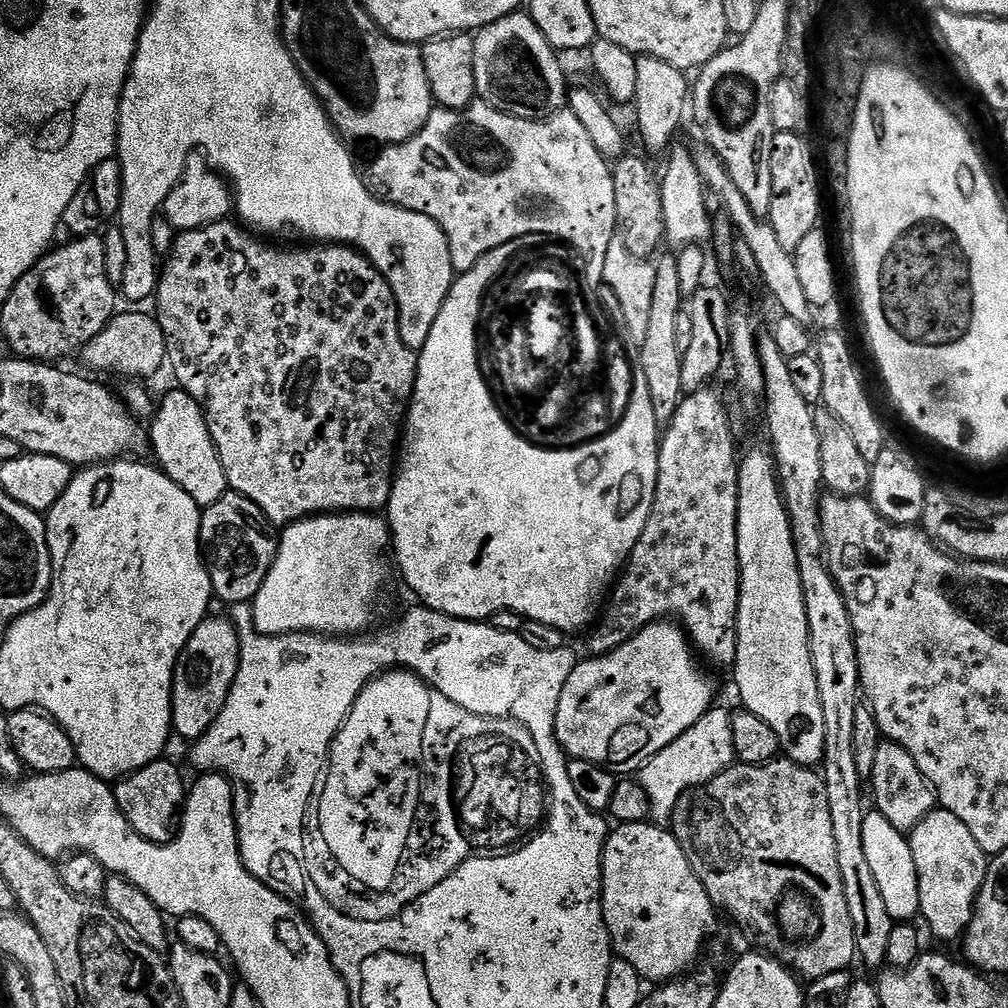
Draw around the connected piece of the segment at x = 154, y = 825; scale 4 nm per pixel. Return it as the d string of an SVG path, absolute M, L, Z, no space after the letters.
M168 758L155 760L131 776L125 776L115 785L114 791L120 813L143 840L155 844L168 844L176 839L184 811L186 783L184 784L179 770L168 761Z

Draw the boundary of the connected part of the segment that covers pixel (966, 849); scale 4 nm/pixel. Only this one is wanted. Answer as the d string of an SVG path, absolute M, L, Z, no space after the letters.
M937 806L933 812L926 814L918 826L908 836L910 854L914 858L914 870L918 878L918 890L920 891L920 911L919 915L924 916L928 923L928 928L940 940L959 941L967 932L972 915L976 913L976 899L982 890L982 882L988 873L990 857L984 853L982 846L978 846L974 834L954 814L950 814L946 809Z

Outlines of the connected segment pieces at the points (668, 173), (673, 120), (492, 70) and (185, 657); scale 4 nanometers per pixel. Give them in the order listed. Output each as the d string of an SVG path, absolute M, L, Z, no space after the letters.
M673 143L667 149L668 161L664 164L664 176L662 172L659 177L664 239L669 245L672 243L676 250L703 245L704 240L711 241L714 236L714 216L708 213L709 197L706 195L704 179L702 174L698 174L698 166L692 157L692 148L680 143Z
M637 56L638 94L634 101L636 124L640 127L640 136L652 152L663 153L677 139L676 131L684 120L684 112L690 108L690 80L687 80L685 69L670 66L662 58Z
M520 10L514 11L506 18L498 18L498 22L479 29L474 39L474 82L476 95L483 103L494 106L499 112L527 120L547 120L565 107L570 88L569 85L564 85L561 57L546 42L546 38L542 38L542 30L534 26L531 16Z
M206 618L190 634L186 646L176 660L172 675L172 730L187 742L195 742L214 726L214 718L226 706L226 698L234 686L240 661L240 636L231 619Z

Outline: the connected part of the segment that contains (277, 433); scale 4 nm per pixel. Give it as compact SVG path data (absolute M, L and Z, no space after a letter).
M221 222L219 224L207 224L205 228L195 228L189 232L181 232L172 243L172 250L163 261L164 273L160 276L160 285L156 288L156 309L154 315L160 321L166 346L168 347L167 363L172 364L172 372L176 375L176 380L183 391L189 392L191 396L199 402L204 411L204 417L210 430L210 438L218 450L218 458L222 462L222 470L226 470L226 478L231 491L242 494L254 502L264 511L264 516L268 523L273 526L287 526L295 520L305 520L308 516L319 516L321 514L339 514L341 512L370 512L379 513L387 509L388 499L392 493L392 481L394 479L394 461L398 456L398 441L402 436L402 425L408 414L408 406L412 398L412 391L416 385L416 362L417 353L406 342L400 340L400 311L396 305L394 294L386 282L386 278L380 271L365 258L363 252L357 252L355 248L349 248L343 244L324 244L323 246L304 246L308 248L275 248L272 244L267 244L267 239L245 230L239 223Z

